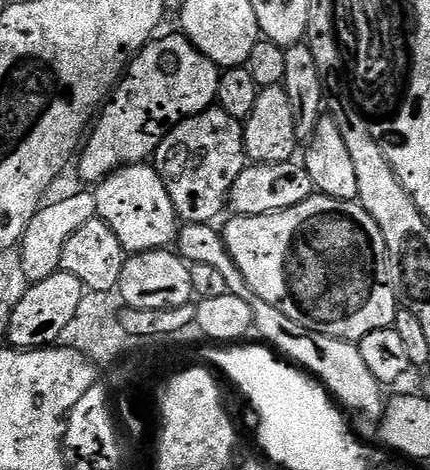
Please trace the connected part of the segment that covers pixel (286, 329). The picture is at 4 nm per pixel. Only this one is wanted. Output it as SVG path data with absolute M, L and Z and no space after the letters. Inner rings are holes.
M184 224L180 228L177 238L179 256L191 265L206 263L213 266L216 271L221 271L221 275L225 275L225 280L229 283L229 293L245 299L249 303L249 307L253 307L255 329L264 337L262 340L272 350L278 351L284 358L290 359L296 366L306 370L312 378L322 382L328 394L340 406L348 405L351 409L360 409L367 417L382 418L385 412L385 397L383 401L385 389L377 379L373 379L373 371L369 371L369 367L365 367L365 359L361 359L358 344L309 331L305 327L301 327L301 323L293 323L293 319L289 319L289 315L281 315L281 311L277 311L277 307L265 303L265 299L257 296L245 283L237 263L233 263L233 259L229 255L227 244L223 242L222 232L215 228L214 224Z

